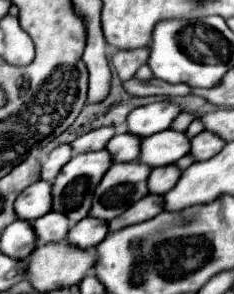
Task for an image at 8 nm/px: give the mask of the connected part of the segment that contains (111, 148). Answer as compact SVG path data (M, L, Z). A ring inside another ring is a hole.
M115 134L105 150L111 154L113 162L133 162L139 156L139 140L137 136L129 136L129 134Z

